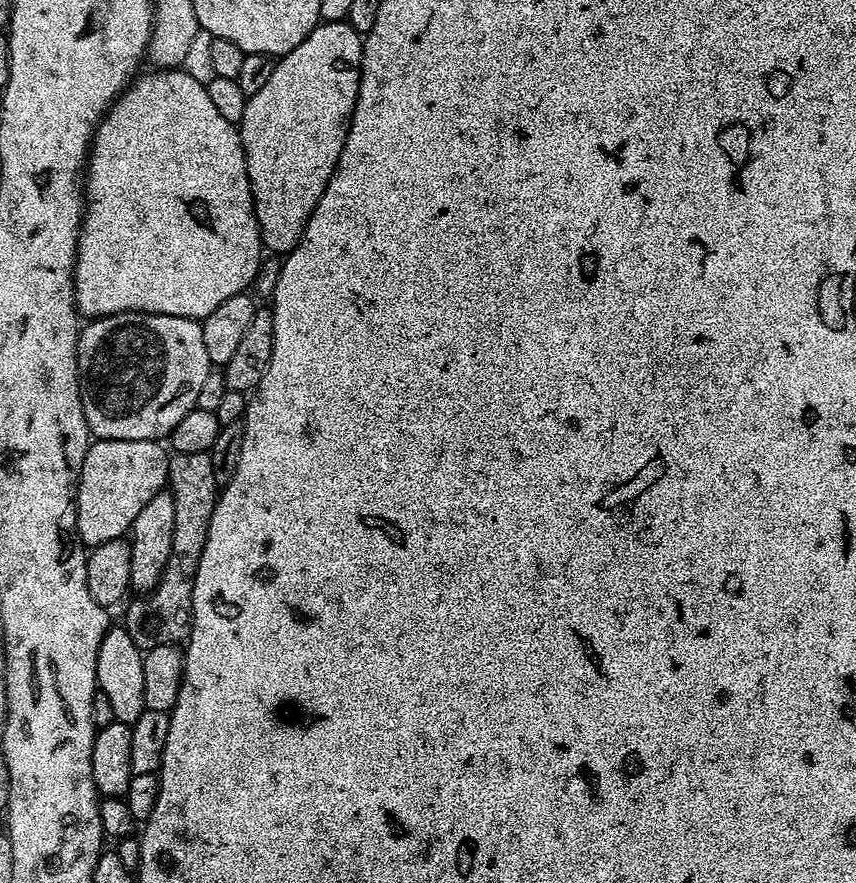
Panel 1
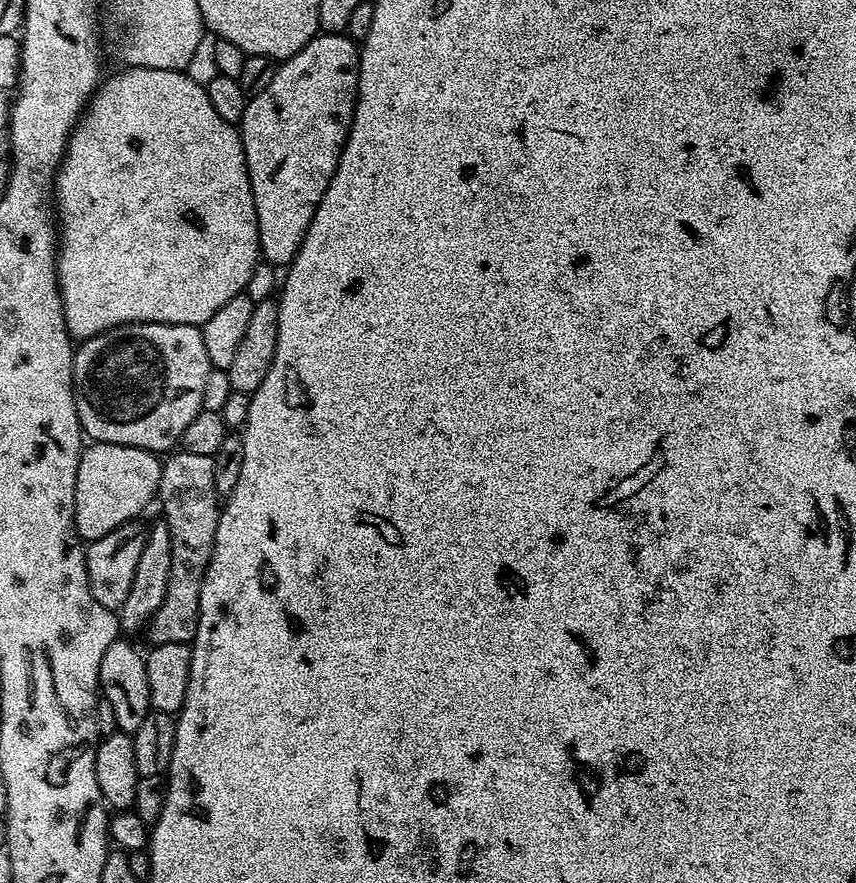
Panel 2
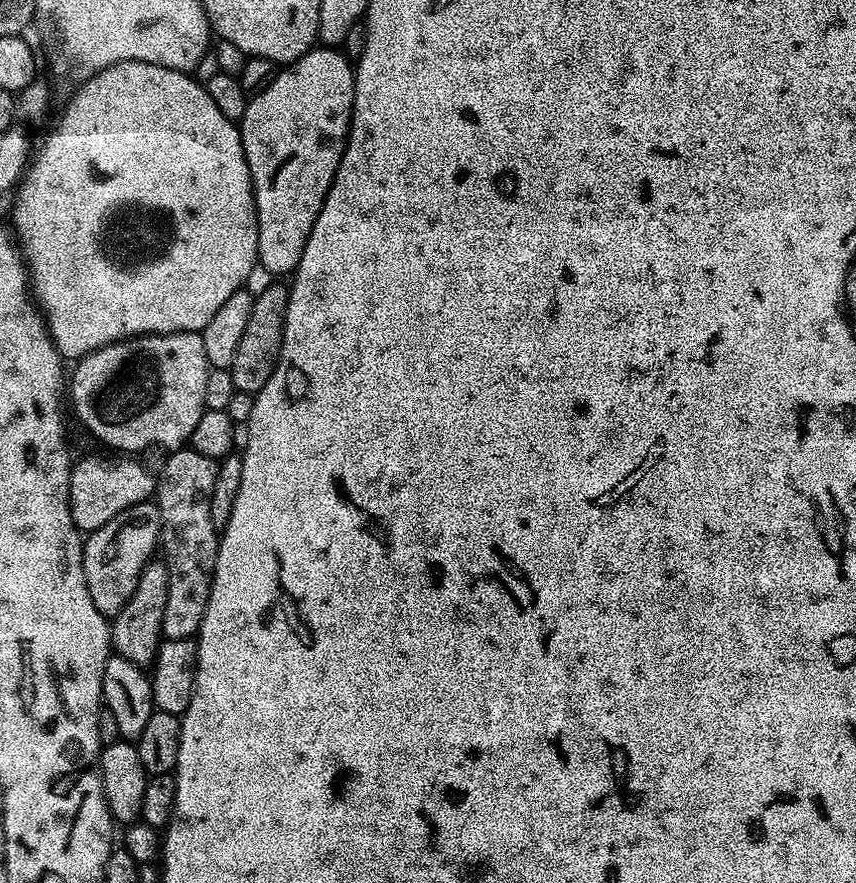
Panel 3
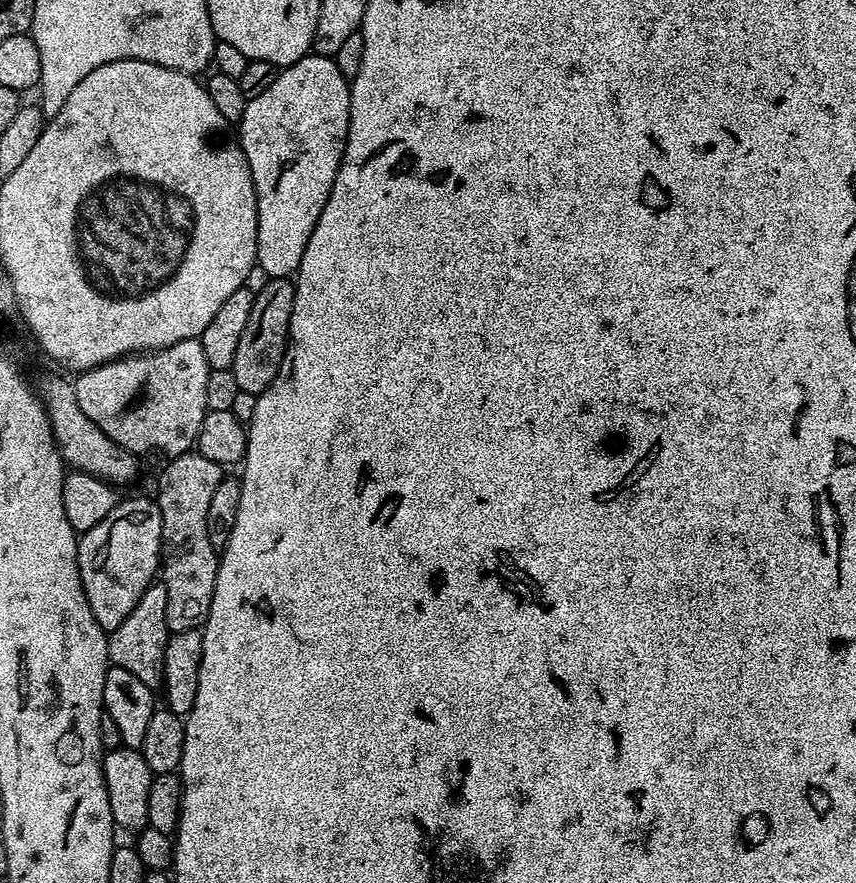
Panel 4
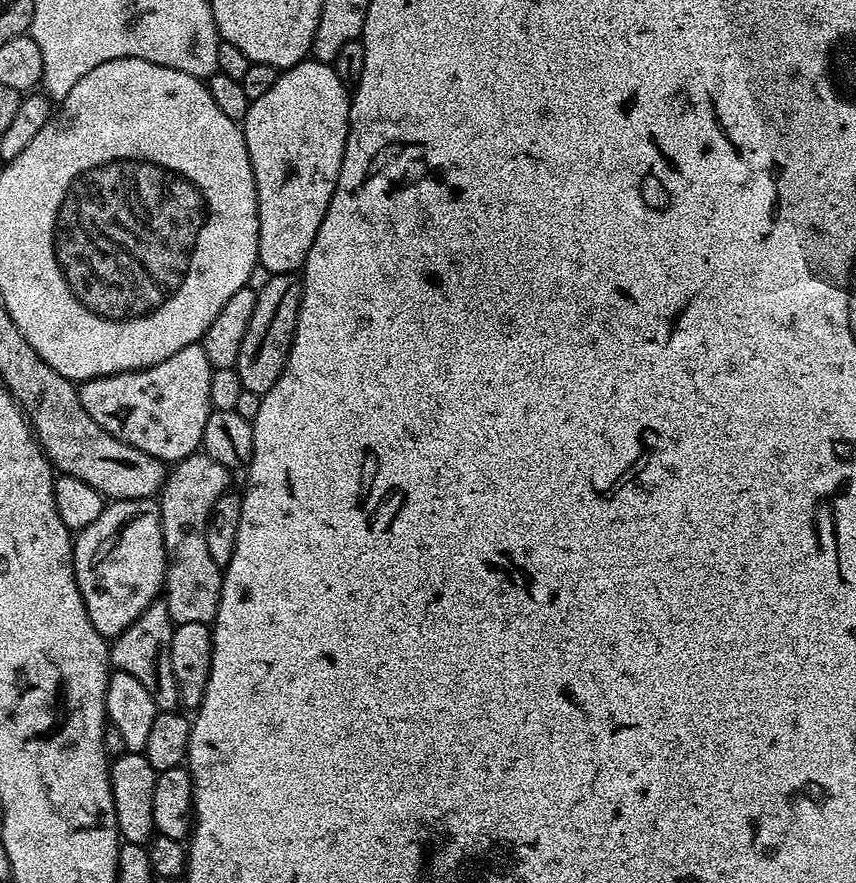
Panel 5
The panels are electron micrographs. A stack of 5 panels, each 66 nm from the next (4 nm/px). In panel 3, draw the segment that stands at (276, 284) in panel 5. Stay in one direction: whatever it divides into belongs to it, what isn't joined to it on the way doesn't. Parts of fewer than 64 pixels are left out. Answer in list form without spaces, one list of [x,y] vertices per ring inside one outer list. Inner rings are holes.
[[[268,282],[264,289],[255,293],[250,310],[250,322],[246,322],[246,331],[242,333],[242,342],[238,342],[238,351],[234,353],[231,366],[234,386],[237,392],[263,392],[270,374],[274,374],[274,366],[280,359],[282,338],[284,337],[284,321],[288,305],[288,288],[280,282]]]

